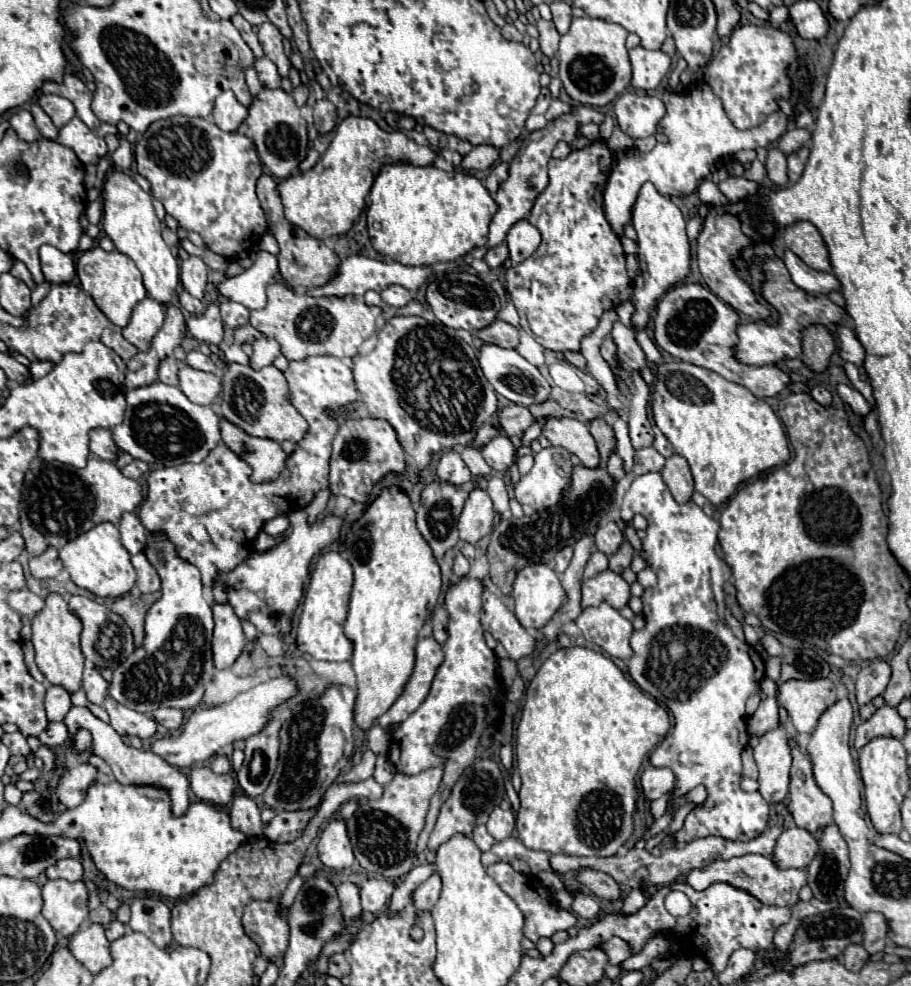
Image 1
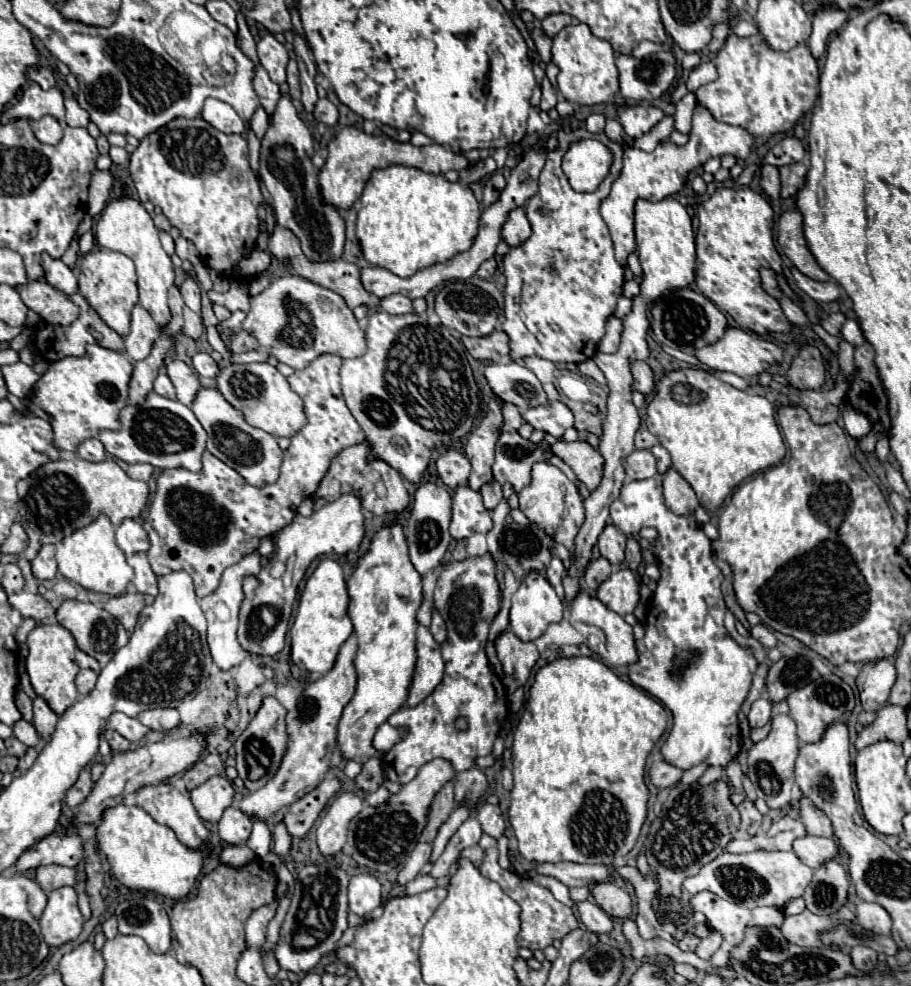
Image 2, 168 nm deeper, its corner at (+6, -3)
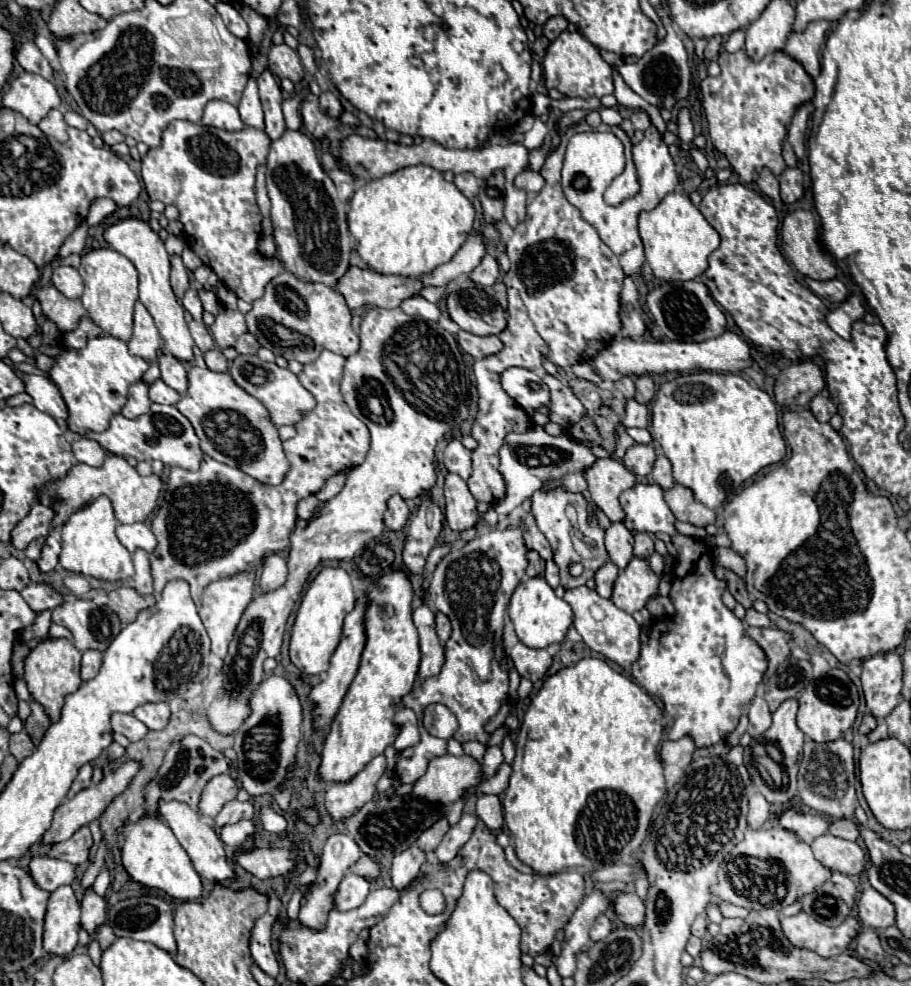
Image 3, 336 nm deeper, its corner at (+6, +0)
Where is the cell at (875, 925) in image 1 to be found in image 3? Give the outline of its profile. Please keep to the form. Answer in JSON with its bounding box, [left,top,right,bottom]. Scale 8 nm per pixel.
[859,886,895,928]

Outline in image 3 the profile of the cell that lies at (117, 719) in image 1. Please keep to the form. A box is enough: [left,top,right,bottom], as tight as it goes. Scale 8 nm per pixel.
[111,712,147,742]

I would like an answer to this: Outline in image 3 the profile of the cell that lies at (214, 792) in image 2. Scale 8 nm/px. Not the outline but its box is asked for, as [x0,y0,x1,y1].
[199,774,239,818]

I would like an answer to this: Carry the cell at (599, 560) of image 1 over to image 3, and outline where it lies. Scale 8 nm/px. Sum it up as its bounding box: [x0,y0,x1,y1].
[595,562,619,598]

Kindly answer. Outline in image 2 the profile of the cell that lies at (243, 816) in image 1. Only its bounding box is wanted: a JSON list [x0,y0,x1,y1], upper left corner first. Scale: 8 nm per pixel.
[217,805,251,845]

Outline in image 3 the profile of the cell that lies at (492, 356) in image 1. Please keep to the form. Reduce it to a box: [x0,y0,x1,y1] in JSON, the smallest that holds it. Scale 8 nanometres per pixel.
[501,368,549,410]

